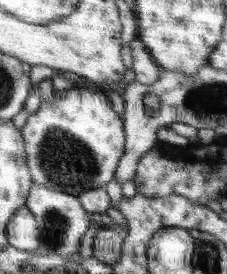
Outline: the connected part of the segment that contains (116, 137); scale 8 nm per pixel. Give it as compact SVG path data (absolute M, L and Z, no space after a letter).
M80 87L57 93L52 101L43 101L21 129L33 181L76 197L91 189L104 188L115 177L118 162L125 152L125 129L112 106L106 93Z

